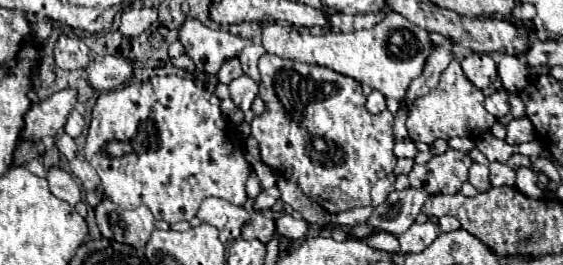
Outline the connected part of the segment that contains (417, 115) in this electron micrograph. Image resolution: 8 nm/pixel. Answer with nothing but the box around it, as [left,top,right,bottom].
[407,59,495,145]

